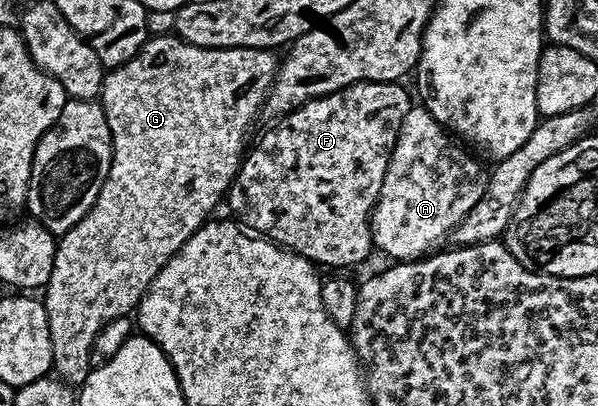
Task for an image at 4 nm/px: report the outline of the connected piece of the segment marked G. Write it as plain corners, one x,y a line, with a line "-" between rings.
166,32
156,36
151,36
143,44
143,48
139,48
139,52
135,56
131,56
131,60
127,60
127,64
122,66
112,67
106,73
105,84
101,87
101,92
99,95
99,101
102,108
105,110
105,115
107,116
107,124
111,128
111,136
113,137
113,159
111,160
111,168
107,172
107,180
103,180
103,188
99,188
99,196
95,200
95,204
83,216
83,220
79,220
79,224
75,224
67,231
67,233
60,235
59,241
56,243
56,250
54,252
54,267
51,268
50,280
43,287
43,301
45,303
45,311
47,312
47,328
51,332
51,356
53,357
53,368
52,373
56,377
60,378
66,386
72,386
74,388
81,387
82,384
87,380
91,369
91,363
89,357
93,351
93,341
95,336
99,336
99,332
103,329
108,322
112,322
114,318
123,318
132,315
136,311
137,306
140,304
141,298
144,297
146,292
148,292
149,285
152,281
159,275
160,270
165,264
177,252
183,248
183,244
189,237
197,231
201,226
205,225
207,219
210,217
209,214
217,206
217,201
224,199
226,197
227,191
233,184
234,178
237,176
237,170
241,166
243,161
243,155
246,153
247,145
245,146
245,133
249,130
249,125
253,122
253,117
256,119
261,113
261,106
265,102
265,97
269,95
269,89
273,87
273,81
277,75
277,68
279,65
279,58
273,50
260,50
259,48
247,48
246,46
232,46
231,48
203,48
202,46
196,46
190,42
184,42
183,39
178,38
176,33

